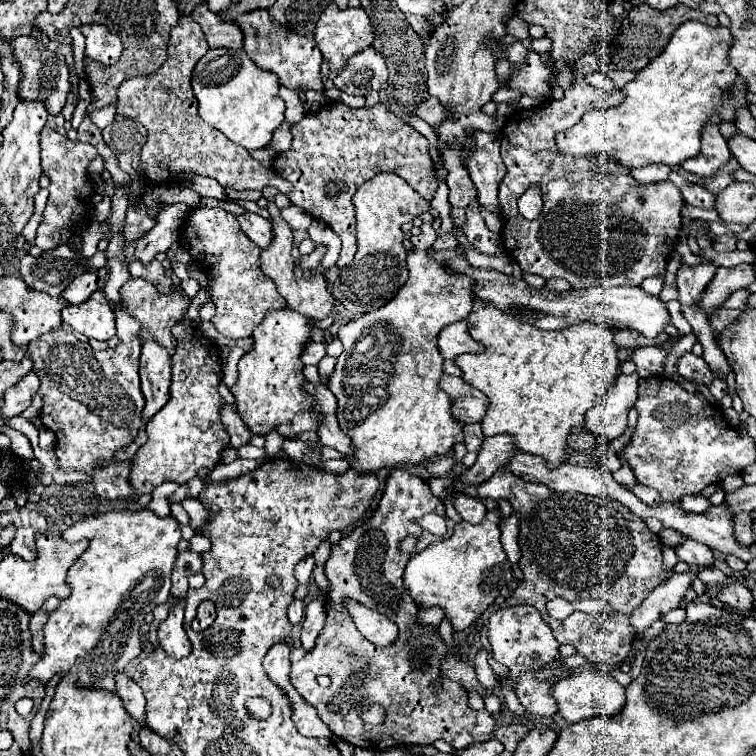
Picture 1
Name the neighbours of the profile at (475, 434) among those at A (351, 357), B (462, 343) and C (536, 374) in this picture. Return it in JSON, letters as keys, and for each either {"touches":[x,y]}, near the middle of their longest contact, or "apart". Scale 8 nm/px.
{"A":{"touches":[463,433]},"B":"apart","C":{"touches":[482,430]}}

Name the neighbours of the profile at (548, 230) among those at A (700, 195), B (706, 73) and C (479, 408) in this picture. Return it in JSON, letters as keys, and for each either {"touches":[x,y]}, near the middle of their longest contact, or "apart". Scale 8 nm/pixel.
{"A":{"touches":[678,189]},"B":{"touches":[578,120]},"C":"apart"}

